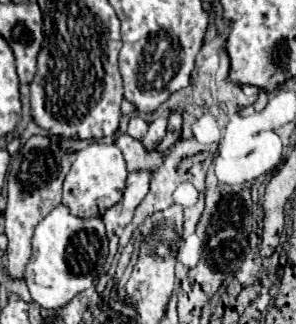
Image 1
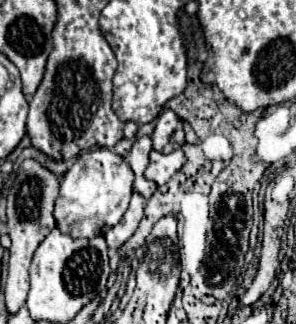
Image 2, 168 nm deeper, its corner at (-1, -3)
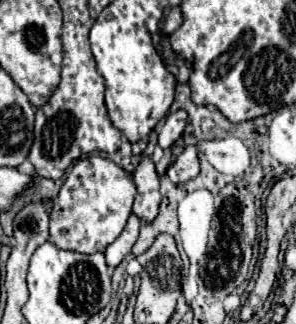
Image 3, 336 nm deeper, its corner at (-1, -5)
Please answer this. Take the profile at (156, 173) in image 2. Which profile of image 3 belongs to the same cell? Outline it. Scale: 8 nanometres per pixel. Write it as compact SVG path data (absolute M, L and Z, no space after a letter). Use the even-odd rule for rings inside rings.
M187 146L183 154L175 160L175 164L167 170L167 178L171 182L187 182L199 174L199 148Z

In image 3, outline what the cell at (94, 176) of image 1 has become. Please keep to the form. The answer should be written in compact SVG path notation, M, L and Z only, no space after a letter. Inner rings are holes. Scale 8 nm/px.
M87 156L75 162L59 196L49 212L49 242L63 250L81 254L105 252L105 248L119 238L131 214L133 198L137 194L133 176L121 166L103 156Z

